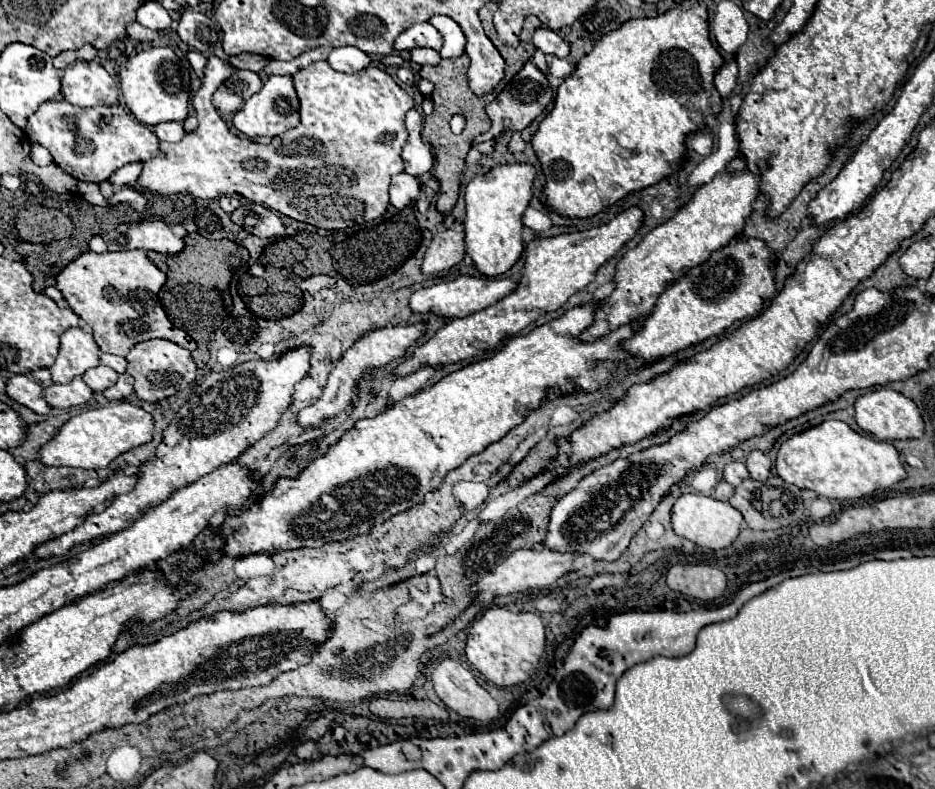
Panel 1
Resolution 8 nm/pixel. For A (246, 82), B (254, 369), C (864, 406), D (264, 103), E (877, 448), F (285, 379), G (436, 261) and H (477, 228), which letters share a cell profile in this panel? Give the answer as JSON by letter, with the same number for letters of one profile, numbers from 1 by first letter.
{"A":1,"B":2,"C":3,"D":4,"E":5,"F":2,"G":6,"H":7}

